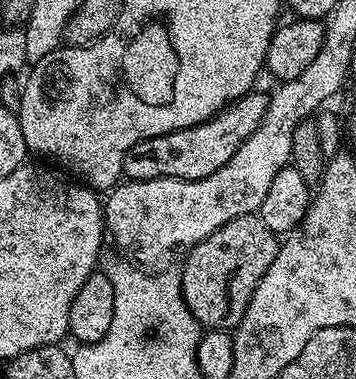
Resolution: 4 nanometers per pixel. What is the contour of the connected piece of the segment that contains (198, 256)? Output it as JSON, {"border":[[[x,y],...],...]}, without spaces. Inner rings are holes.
{"border":[[[246,213],[213,231],[204,241],[190,246],[187,262],[181,268],[181,284],[183,287],[183,298],[189,306],[191,314],[199,320],[200,326],[207,329],[225,329],[234,331],[241,323],[241,319],[247,310],[249,299],[253,291],[263,282],[265,271],[269,271],[269,263],[277,255],[280,238],[256,214]]]}

